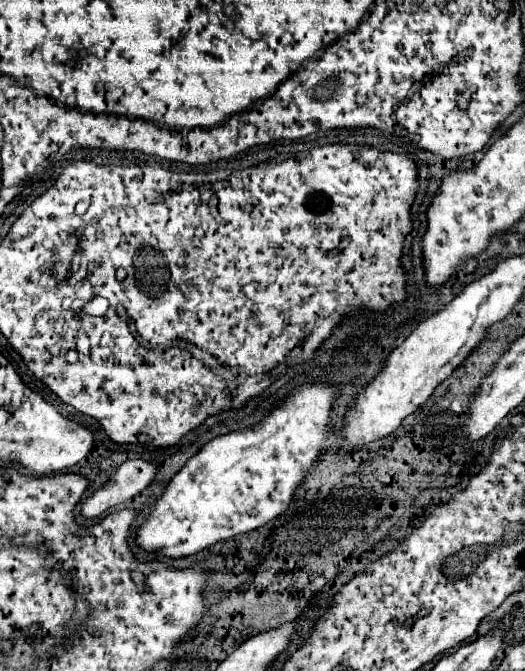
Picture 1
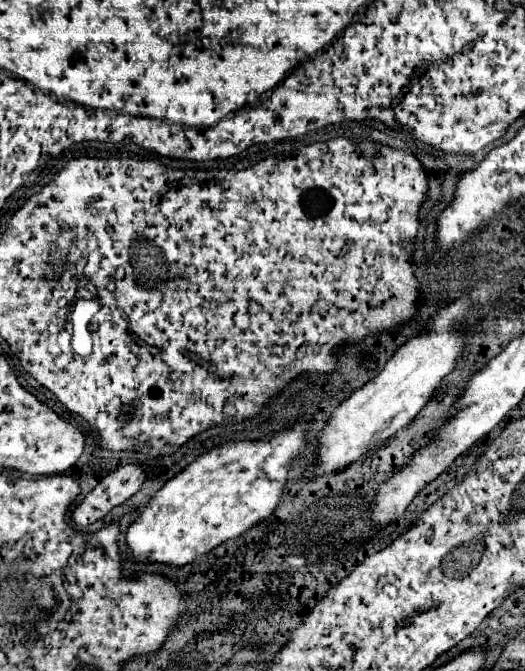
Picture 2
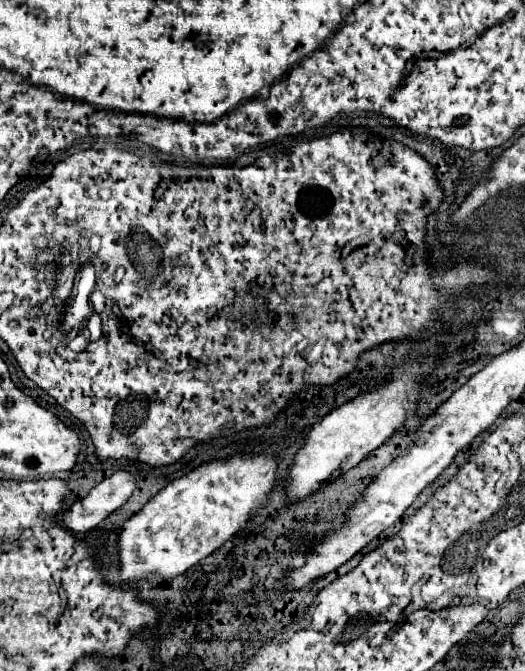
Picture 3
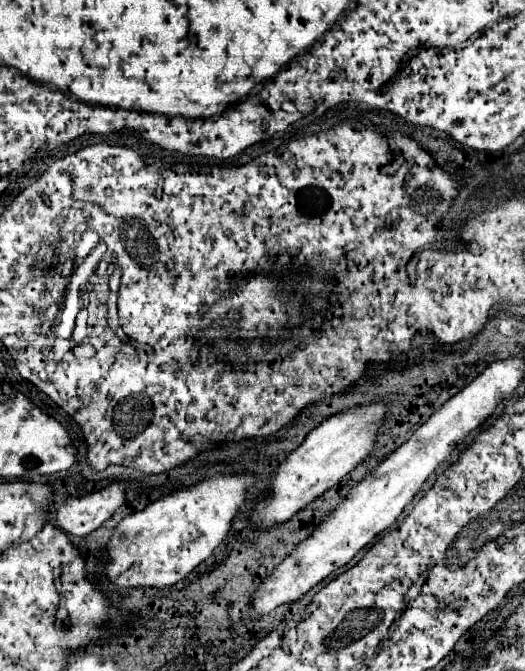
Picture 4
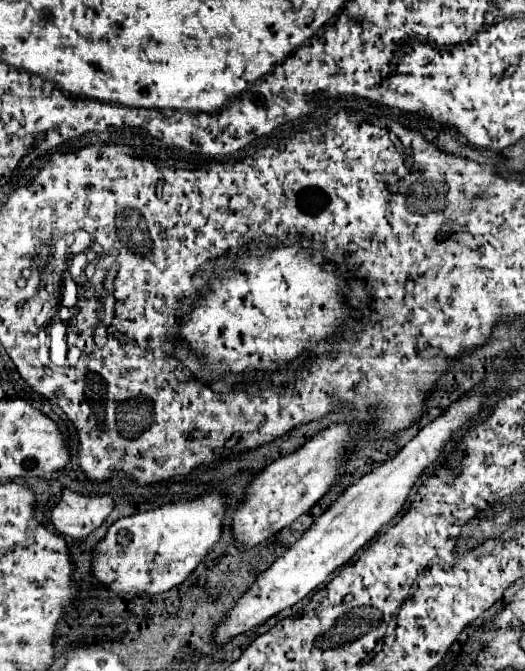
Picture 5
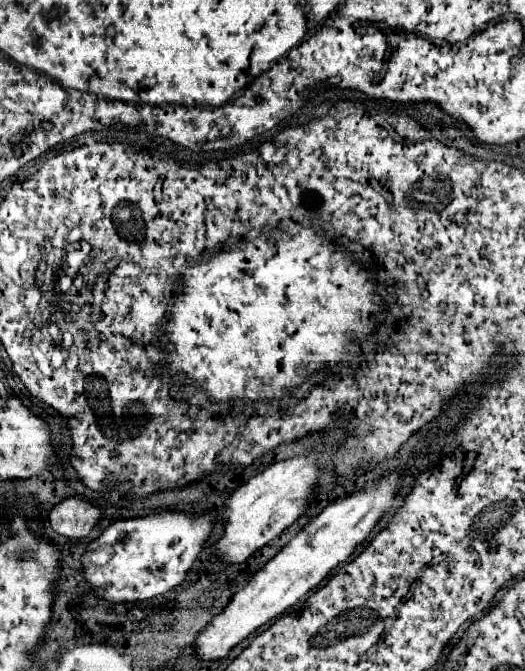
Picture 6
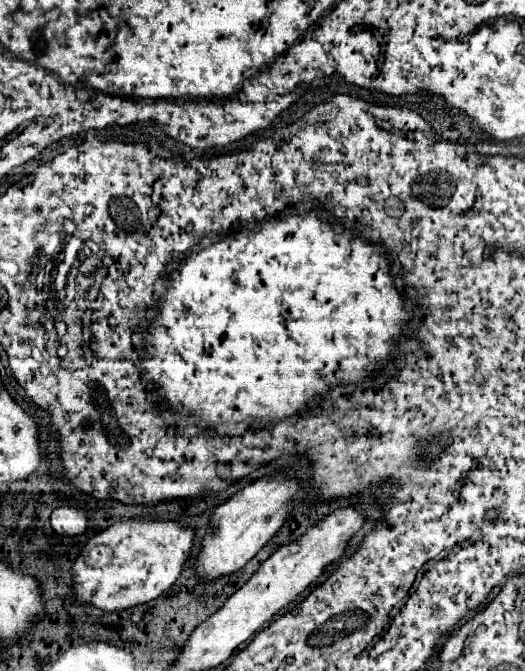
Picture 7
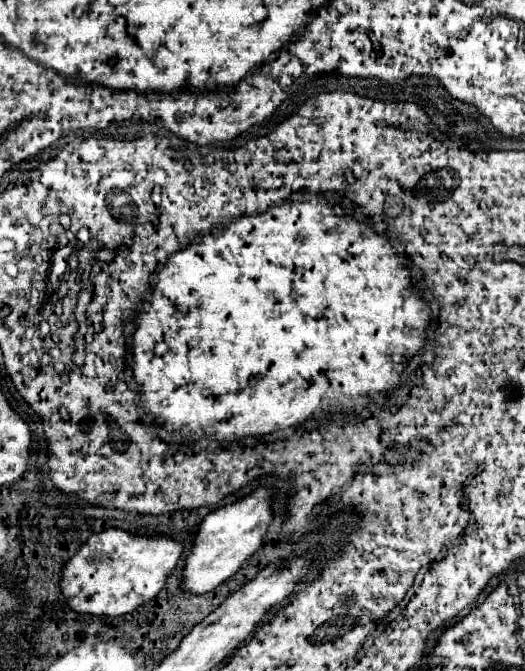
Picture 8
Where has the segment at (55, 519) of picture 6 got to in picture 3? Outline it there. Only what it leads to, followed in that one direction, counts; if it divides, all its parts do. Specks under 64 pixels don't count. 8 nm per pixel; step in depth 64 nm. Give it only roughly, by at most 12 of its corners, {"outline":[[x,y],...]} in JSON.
{"outline":[[119,469],[74,502],[66,528],[85,533],[136,490],[134,472]]}

